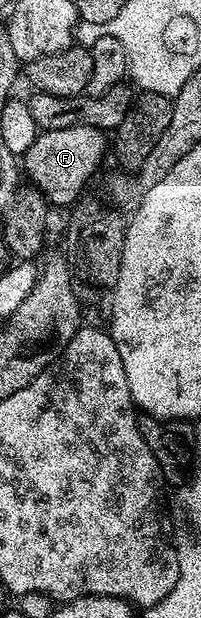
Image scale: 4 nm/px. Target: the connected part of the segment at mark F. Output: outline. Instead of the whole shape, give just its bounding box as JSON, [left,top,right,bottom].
[21,126,109,208]

